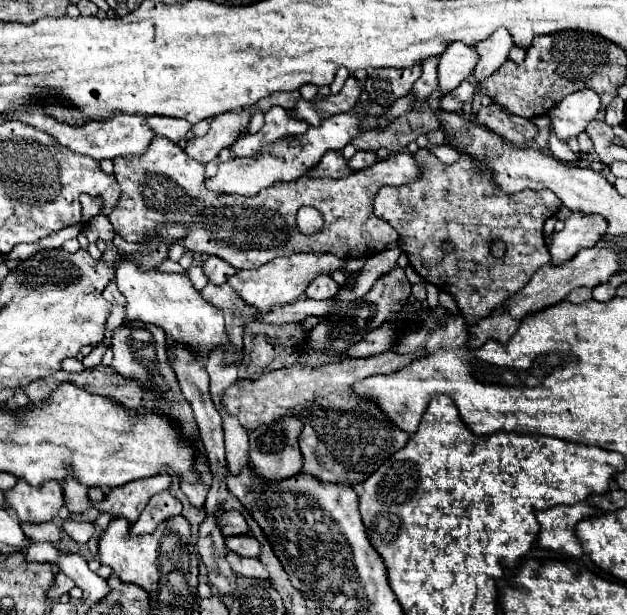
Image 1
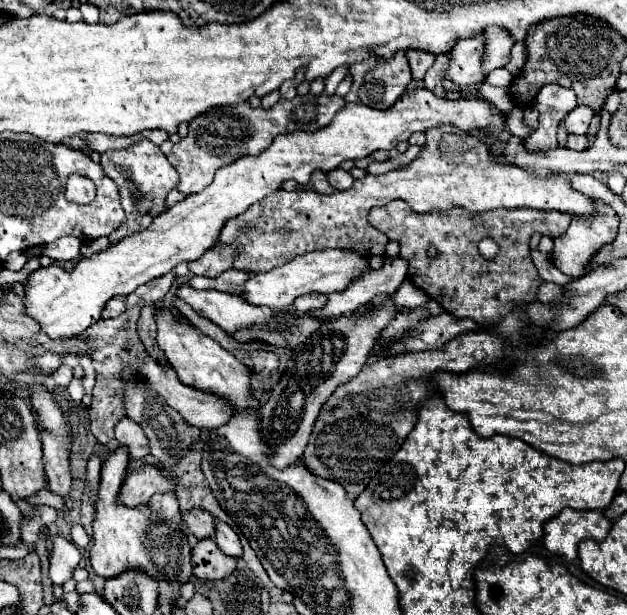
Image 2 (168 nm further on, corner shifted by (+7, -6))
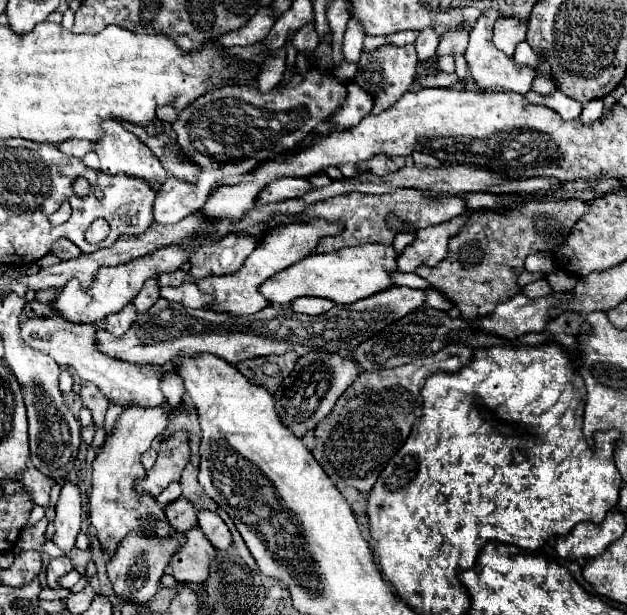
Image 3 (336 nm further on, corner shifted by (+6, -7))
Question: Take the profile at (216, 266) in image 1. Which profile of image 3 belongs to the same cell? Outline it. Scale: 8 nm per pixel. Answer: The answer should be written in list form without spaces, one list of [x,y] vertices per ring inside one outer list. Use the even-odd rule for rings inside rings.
[[[225,236],[225,240],[219,240],[217,244],[203,244],[191,256],[191,276],[199,280],[205,276],[233,274],[253,250],[253,236]]]

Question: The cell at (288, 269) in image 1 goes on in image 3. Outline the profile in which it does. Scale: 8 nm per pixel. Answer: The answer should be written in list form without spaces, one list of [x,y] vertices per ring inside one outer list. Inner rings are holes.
[[[363,244],[357,248],[341,248],[327,254],[309,254],[297,264],[277,272],[259,286],[259,292],[271,306],[285,306],[301,296],[321,296],[335,304],[353,304],[391,286],[389,272],[397,270],[397,254],[393,246]]]

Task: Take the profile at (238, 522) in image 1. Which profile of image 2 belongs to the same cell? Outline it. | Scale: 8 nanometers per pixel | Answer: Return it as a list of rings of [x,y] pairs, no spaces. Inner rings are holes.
[[[190,509],[188,513],[182,515],[182,521],[186,525],[186,531],[192,533],[196,539],[212,537],[212,527],[214,527],[214,517],[208,511],[202,509]]]

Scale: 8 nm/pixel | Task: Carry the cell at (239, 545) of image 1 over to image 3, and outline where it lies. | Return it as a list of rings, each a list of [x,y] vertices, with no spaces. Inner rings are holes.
[[[201,510],[197,514],[197,520],[199,520],[199,528],[205,532],[205,536],[209,538],[209,542],[217,550],[227,550],[233,544],[233,538],[231,538],[231,532],[229,532],[227,524],[215,512]]]

